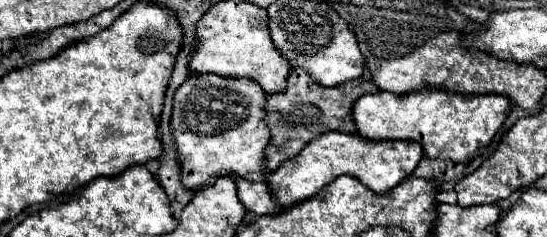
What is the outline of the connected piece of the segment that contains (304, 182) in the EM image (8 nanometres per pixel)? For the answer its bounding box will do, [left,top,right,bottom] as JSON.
[266,131,422,207]

